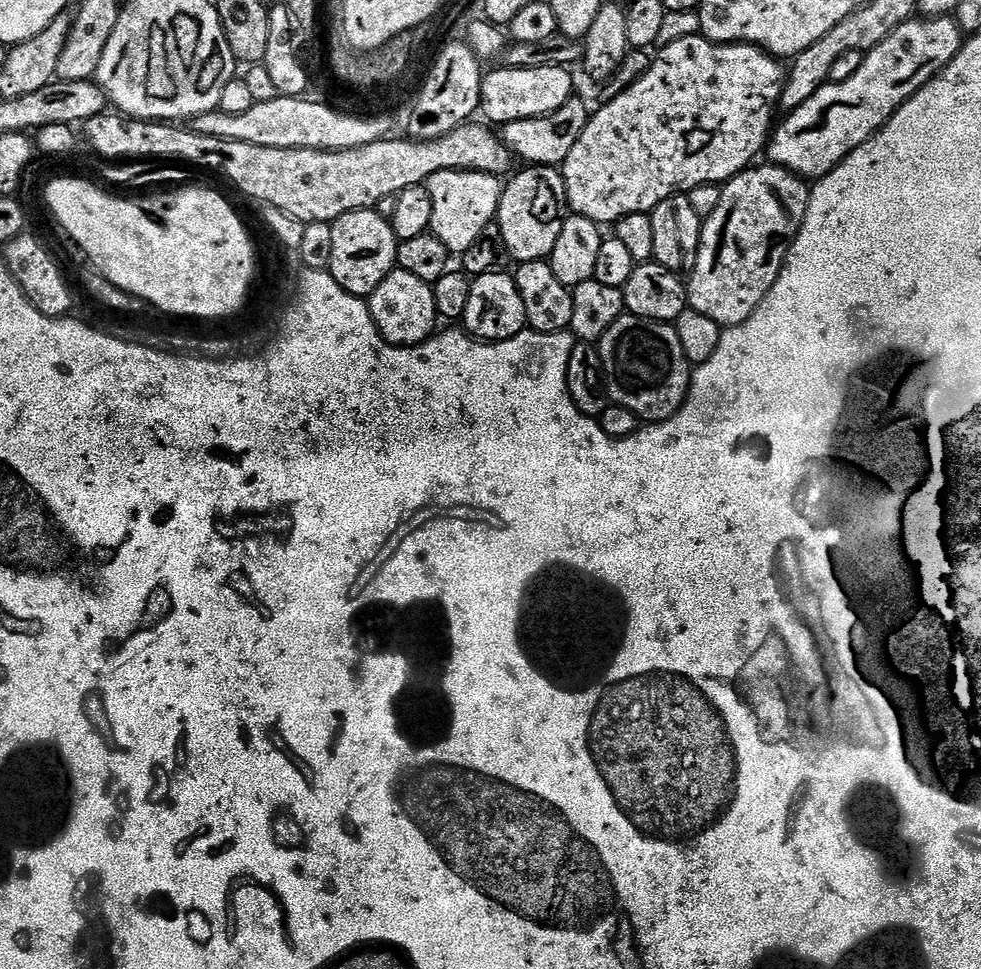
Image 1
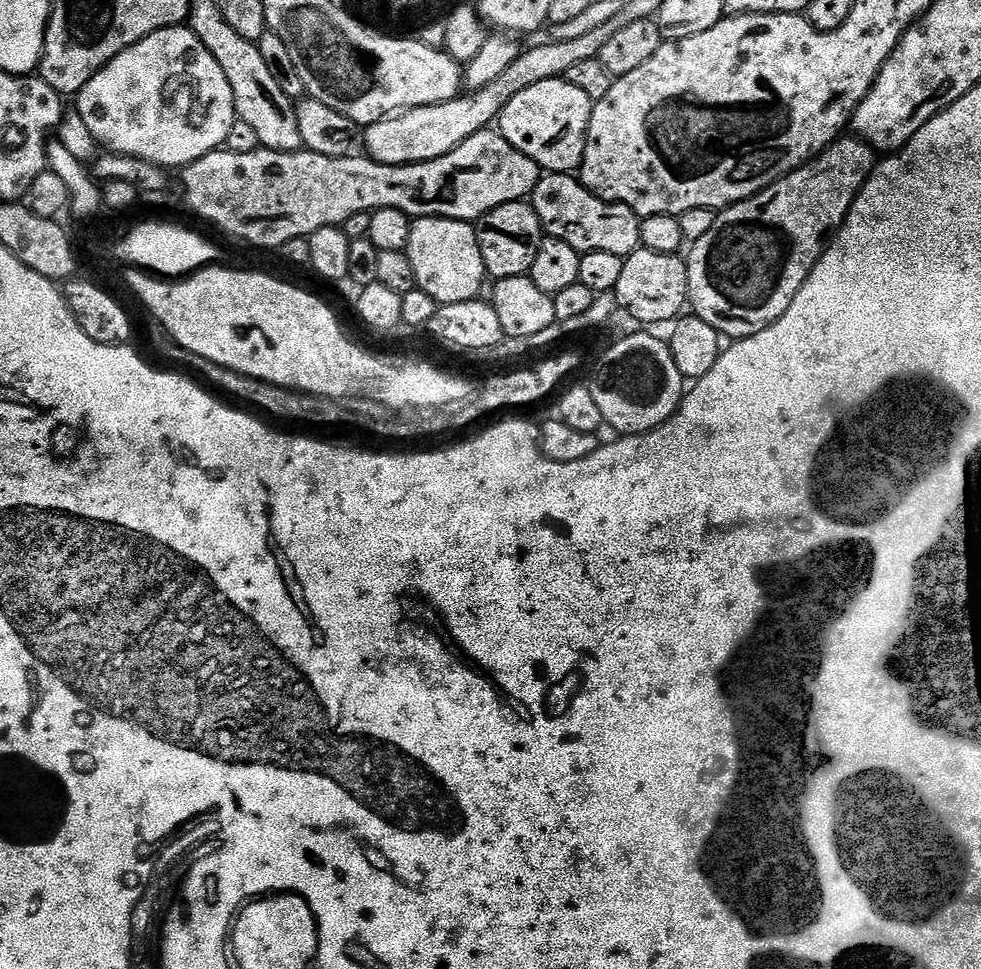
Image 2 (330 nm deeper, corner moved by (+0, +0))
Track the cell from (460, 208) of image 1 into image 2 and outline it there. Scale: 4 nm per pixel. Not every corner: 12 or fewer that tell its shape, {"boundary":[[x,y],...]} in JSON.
{"boundary":[[415,217],[406,251],[437,305],[477,299],[469,221]]}

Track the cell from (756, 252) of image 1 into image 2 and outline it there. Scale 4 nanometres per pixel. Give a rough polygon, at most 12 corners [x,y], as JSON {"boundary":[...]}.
{"boundary":[[837,140],[723,209],[688,304],[735,342],[786,314],[878,163]]}

